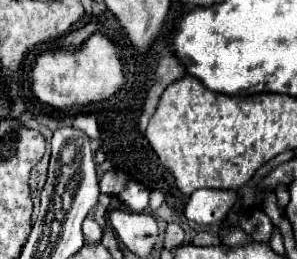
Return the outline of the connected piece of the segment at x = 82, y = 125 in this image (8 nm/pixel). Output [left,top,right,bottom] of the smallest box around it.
[72,114,100,138]

